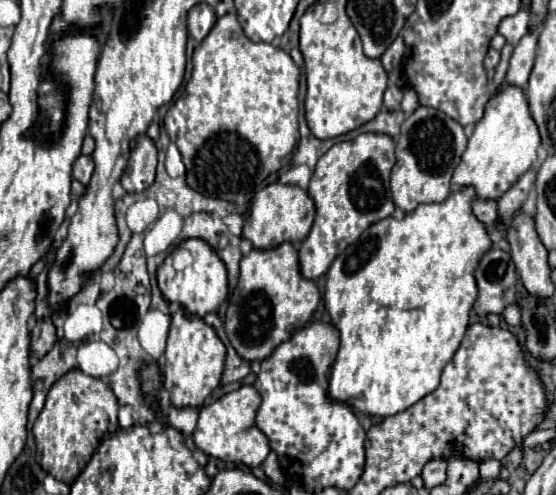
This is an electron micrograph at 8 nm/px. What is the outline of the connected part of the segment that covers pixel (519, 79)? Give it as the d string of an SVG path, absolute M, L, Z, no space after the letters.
M535 32L527 34L521 38L521 42L515 46L511 58L509 58L509 70L505 76L505 84L517 86L517 88L527 88L527 80L533 68L535 60L535 50L537 50L537 36Z

